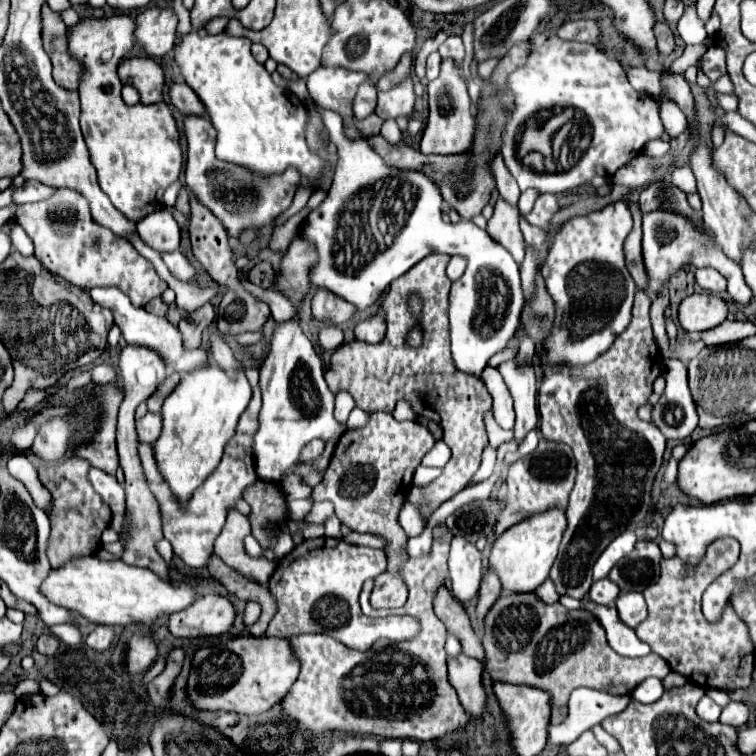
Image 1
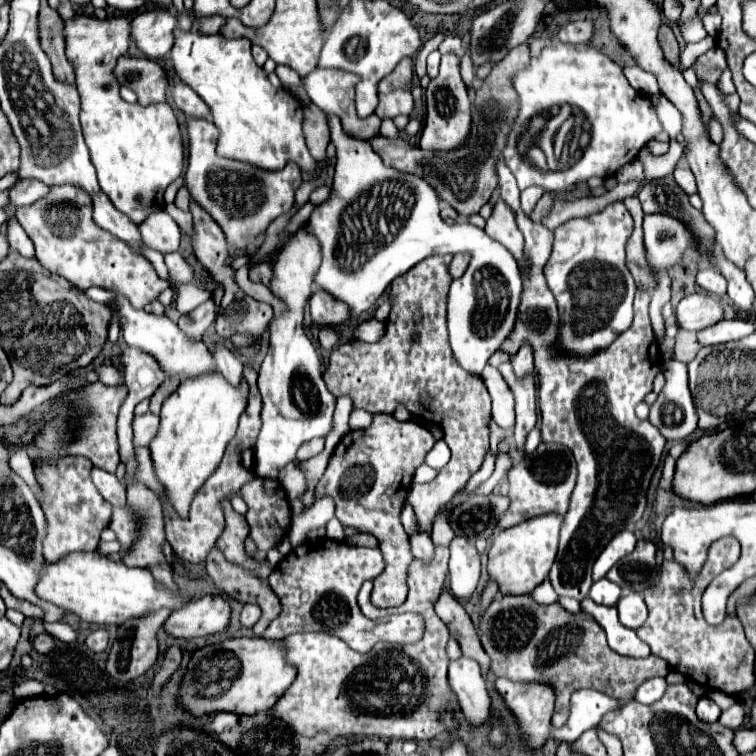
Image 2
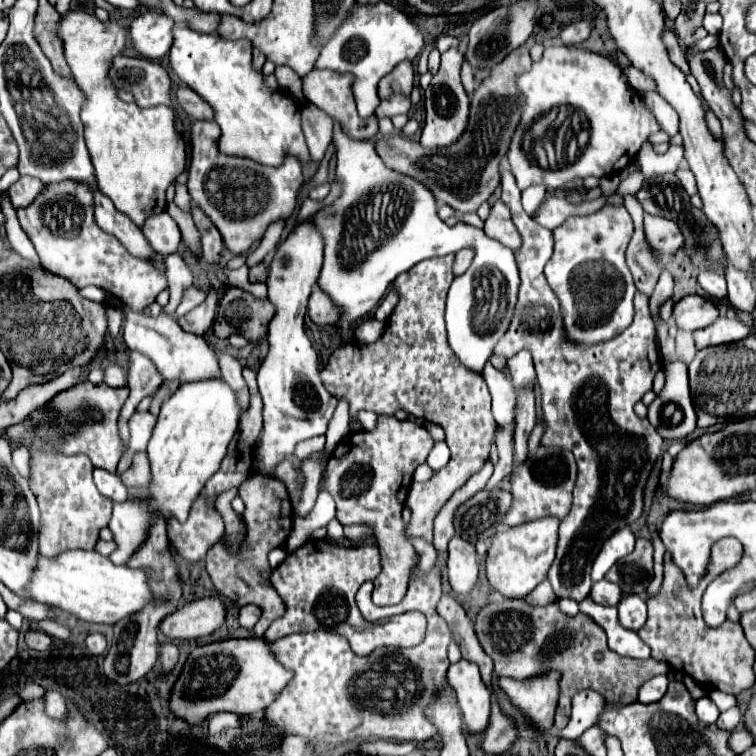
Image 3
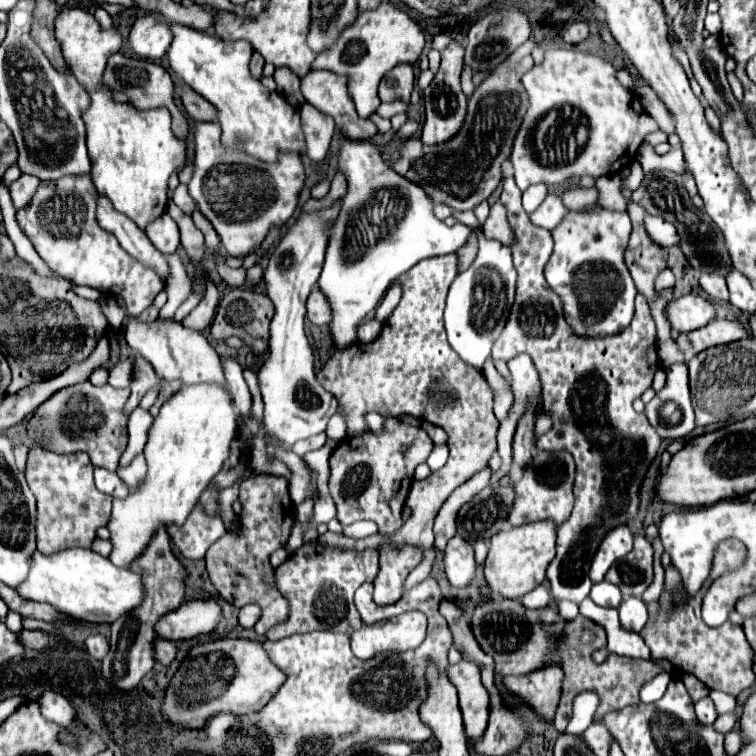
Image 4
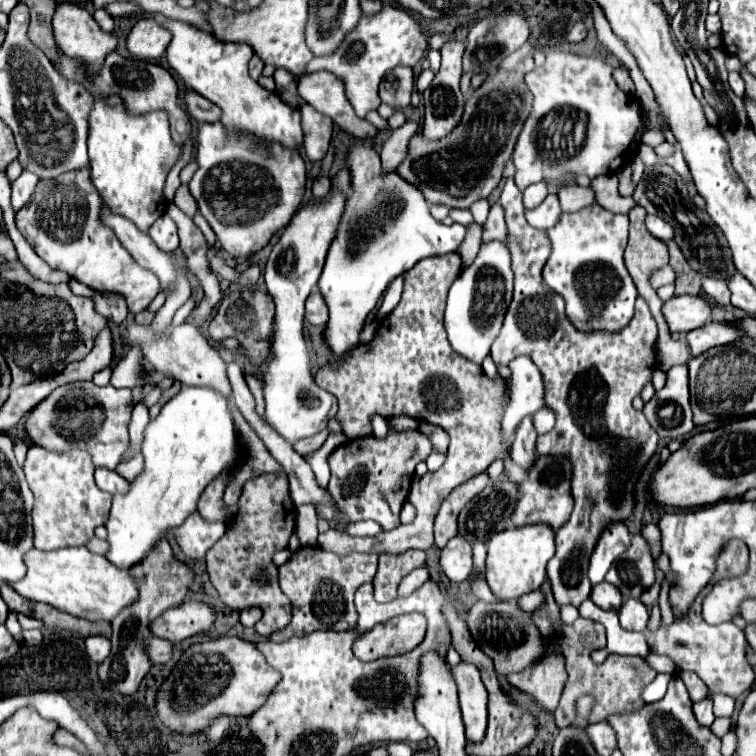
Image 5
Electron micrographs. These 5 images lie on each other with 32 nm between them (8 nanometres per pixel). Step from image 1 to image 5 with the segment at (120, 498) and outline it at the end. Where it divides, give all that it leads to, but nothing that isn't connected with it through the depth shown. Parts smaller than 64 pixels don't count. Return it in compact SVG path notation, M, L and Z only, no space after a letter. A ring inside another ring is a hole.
M96 468L96 484L98 488L110 494L124 494L128 490L128 482L120 478L116 470L108 470L108 468Z

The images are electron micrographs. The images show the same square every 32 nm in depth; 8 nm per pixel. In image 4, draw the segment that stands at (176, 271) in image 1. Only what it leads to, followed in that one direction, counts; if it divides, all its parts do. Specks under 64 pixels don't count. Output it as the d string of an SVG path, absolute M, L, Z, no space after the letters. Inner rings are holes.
M172 254L172 256L168 256L168 262L172 268L172 274L168 278L168 286L166 286L168 297L166 304L160 309L160 319L172 319L178 306L188 298L188 294L192 290L190 276L188 276L182 260L176 254Z

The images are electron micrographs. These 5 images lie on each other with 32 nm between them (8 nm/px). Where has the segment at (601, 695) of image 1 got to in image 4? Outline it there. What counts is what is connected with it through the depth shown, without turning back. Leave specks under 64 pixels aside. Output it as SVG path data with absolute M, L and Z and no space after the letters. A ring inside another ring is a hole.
M582 692L580 696L576 696L576 700L574 700L574 716L572 716L566 732L582 734L592 724L596 708L598 708L598 696L596 694Z

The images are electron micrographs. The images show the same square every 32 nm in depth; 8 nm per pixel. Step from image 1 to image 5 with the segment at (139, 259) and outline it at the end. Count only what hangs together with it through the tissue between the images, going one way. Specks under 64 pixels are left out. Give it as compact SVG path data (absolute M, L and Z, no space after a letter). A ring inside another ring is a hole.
M90 170L66 172L52 180L40 180L30 202L16 212L16 228L34 252L54 270L62 270L96 292L114 292L126 298L128 308L146 308L158 294L158 278L136 264L130 252L116 240L112 228L100 220L102 198L90 182Z

